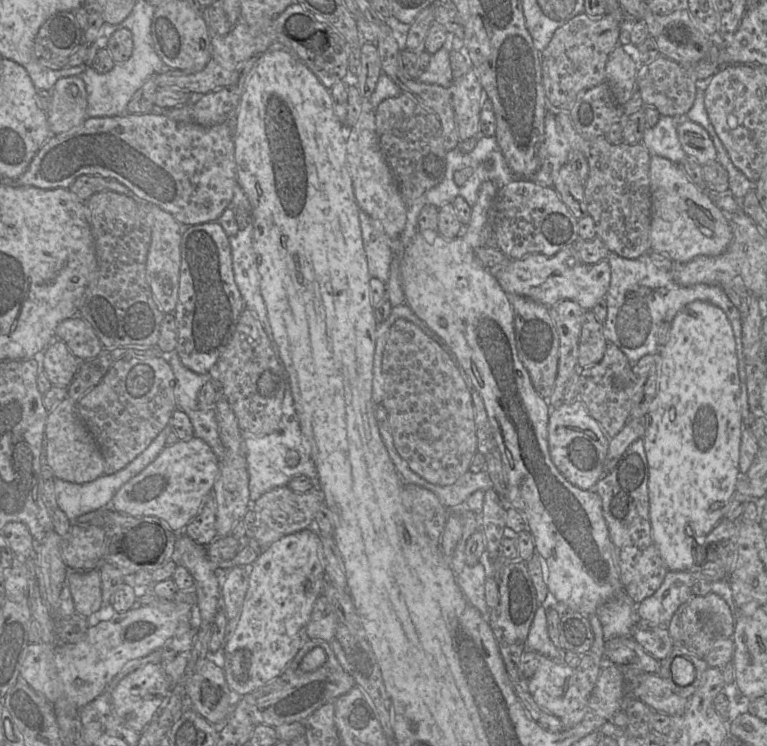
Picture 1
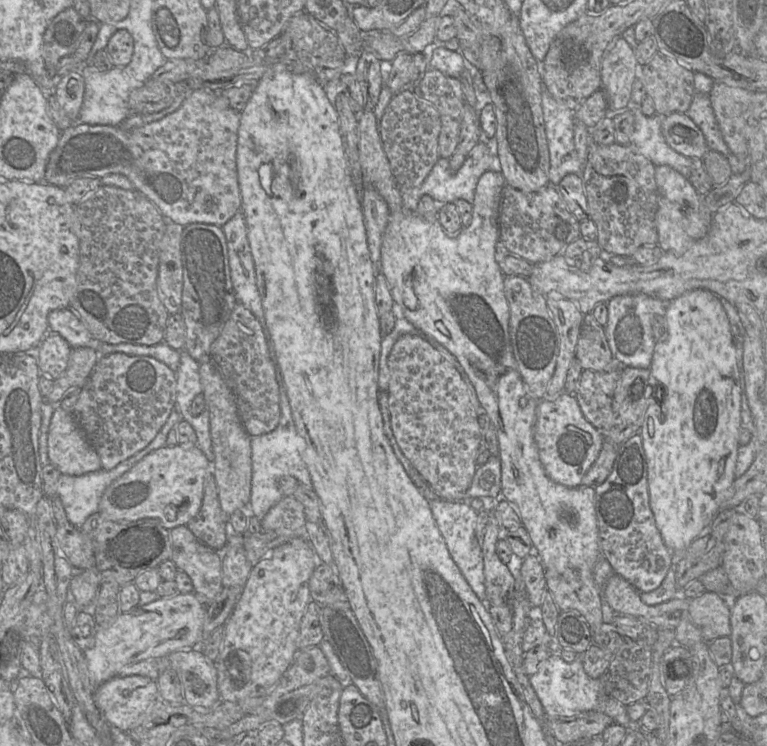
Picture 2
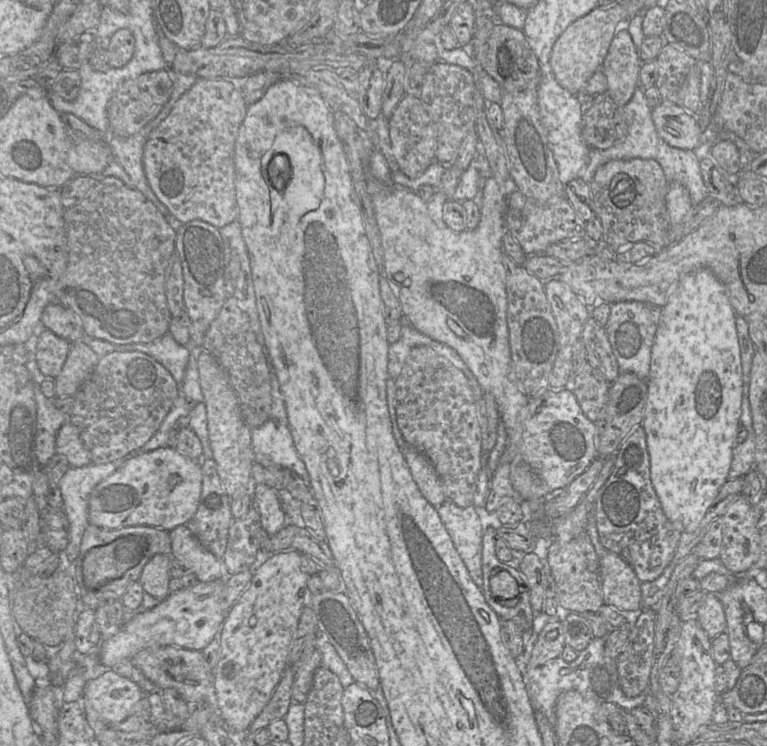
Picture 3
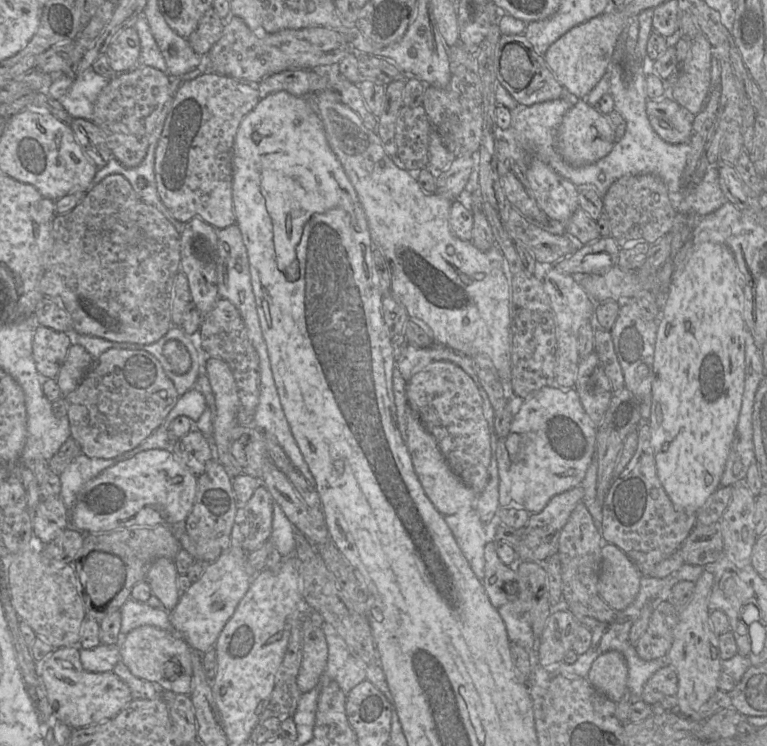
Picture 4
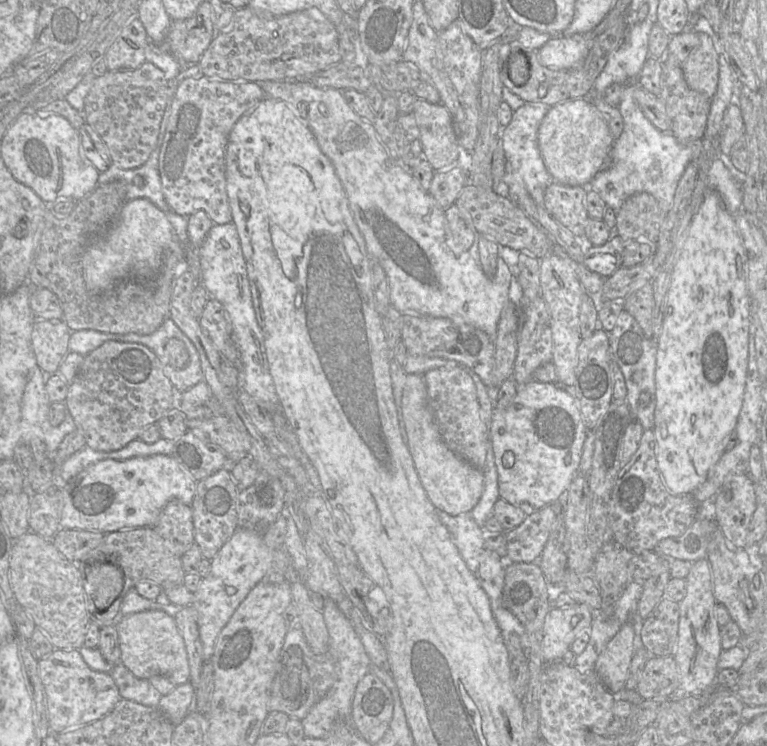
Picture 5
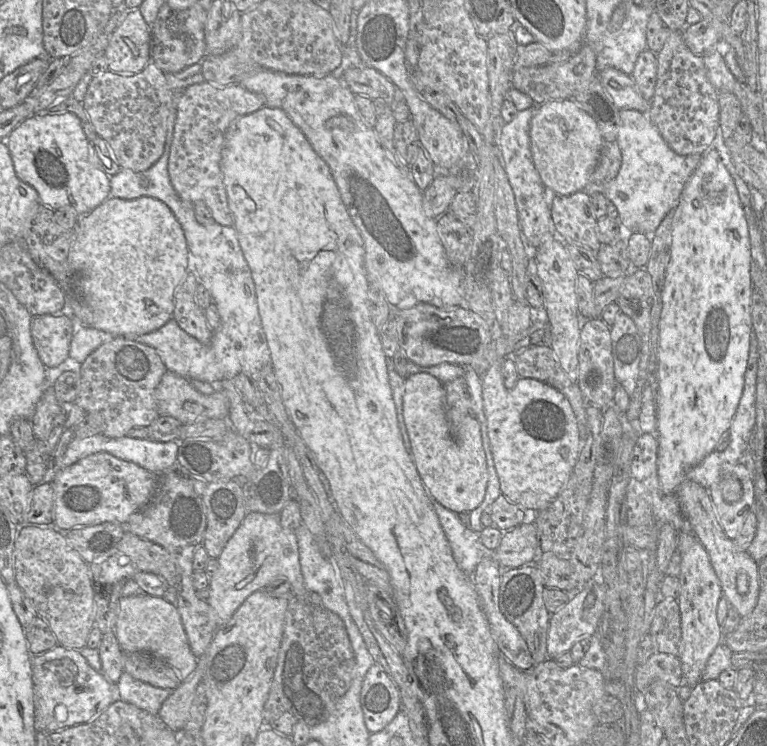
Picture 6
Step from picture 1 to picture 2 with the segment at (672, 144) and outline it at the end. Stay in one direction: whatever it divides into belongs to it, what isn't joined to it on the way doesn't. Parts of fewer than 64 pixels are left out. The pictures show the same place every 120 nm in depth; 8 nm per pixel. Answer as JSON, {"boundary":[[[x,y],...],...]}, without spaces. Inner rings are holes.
{"boundary":[[[640,105],[629,109],[634,115],[634,132],[629,145],[655,166],[670,166],[689,179],[691,158],[676,152],[667,144],[661,130],[663,117],[656,113],[652,116],[644,115]]]}

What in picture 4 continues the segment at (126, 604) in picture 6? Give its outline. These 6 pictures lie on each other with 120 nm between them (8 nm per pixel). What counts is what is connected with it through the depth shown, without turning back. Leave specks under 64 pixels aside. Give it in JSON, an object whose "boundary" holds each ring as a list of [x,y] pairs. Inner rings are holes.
{"boundary":[[[144,625],[130,631],[120,642],[120,658],[137,678],[158,684],[164,692],[189,695],[193,650],[181,634]]]}

